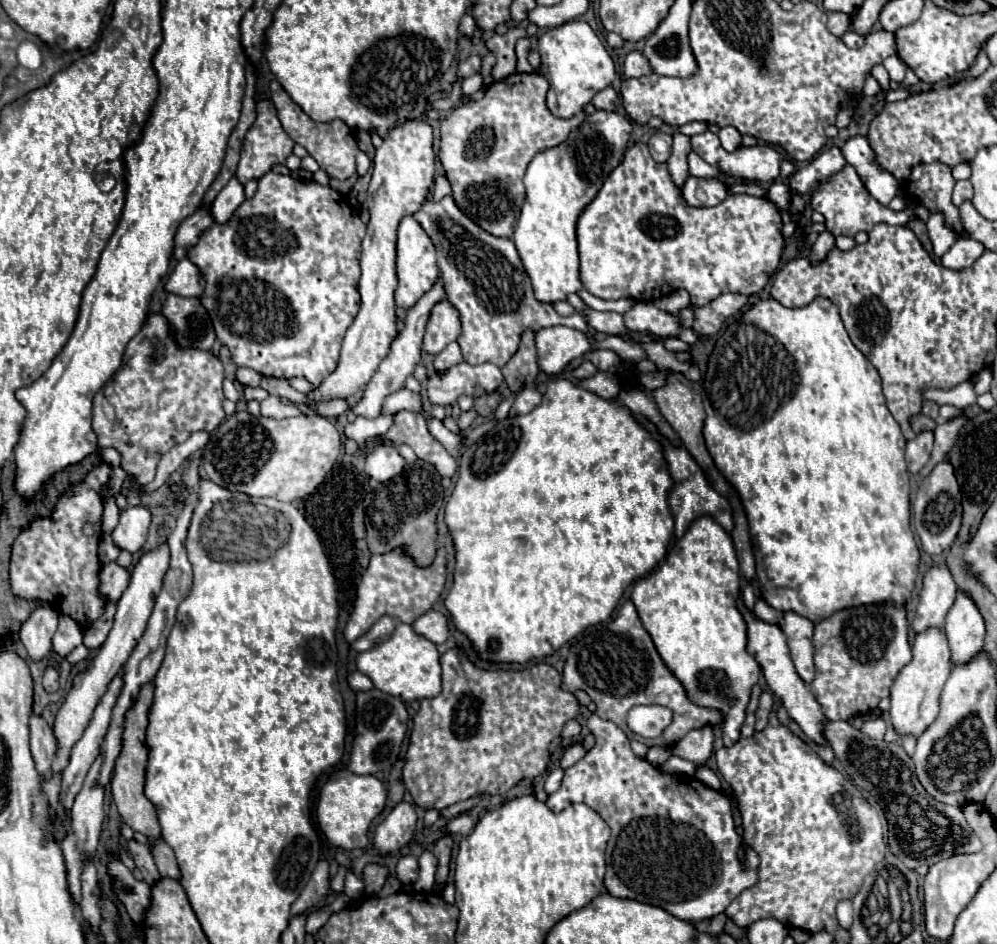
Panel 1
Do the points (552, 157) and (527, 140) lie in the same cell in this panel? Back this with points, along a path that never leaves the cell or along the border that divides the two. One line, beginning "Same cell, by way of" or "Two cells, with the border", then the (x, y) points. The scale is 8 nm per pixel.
Two cells, with the border (515, 228), (526, 198), (523, 178), (529, 162), (533, 160), (537, 152), (564, 142), (568, 138), (569, 132), (578, 128), (588, 115)

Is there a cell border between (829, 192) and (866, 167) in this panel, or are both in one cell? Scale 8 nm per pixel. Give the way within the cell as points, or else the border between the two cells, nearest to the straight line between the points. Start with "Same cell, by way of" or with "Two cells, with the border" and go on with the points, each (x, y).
Two cells, with the border (848, 164), (854, 166), (858, 177), (863, 181), (869, 194), (879, 204), (887, 207)

